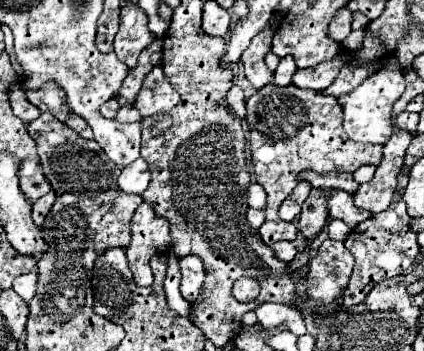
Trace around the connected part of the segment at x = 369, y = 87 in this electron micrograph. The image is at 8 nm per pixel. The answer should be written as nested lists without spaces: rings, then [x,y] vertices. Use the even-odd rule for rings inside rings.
[[[379,70],[379,74],[369,76],[361,86],[341,98],[341,106],[345,112],[343,128],[347,136],[355,142],[365,144],[385,144],[393,132],[391,124],[391,108],[405,92],[405,78],[401,70]]]

